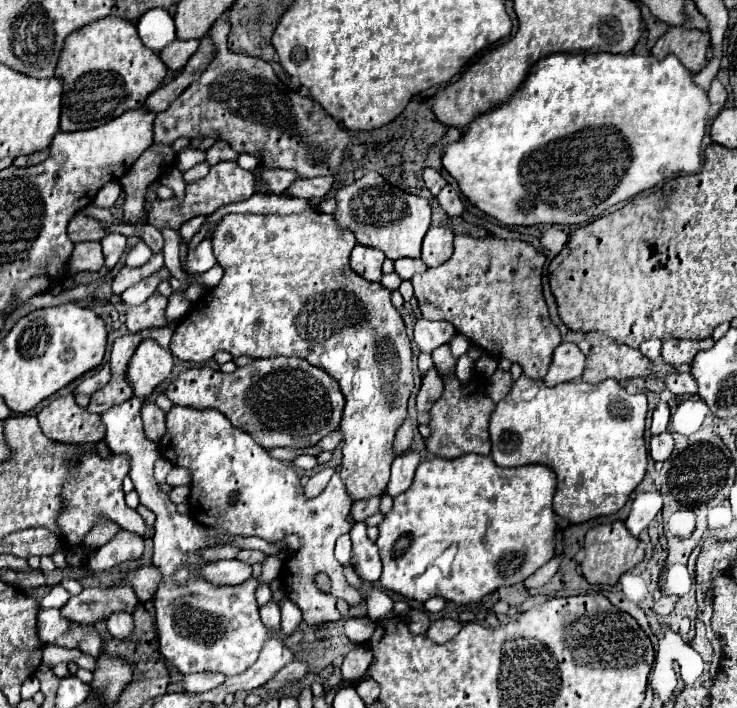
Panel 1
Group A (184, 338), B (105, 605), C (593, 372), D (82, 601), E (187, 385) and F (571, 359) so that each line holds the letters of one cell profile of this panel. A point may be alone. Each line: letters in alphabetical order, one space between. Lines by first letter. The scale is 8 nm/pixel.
A
B D
C
E
F

